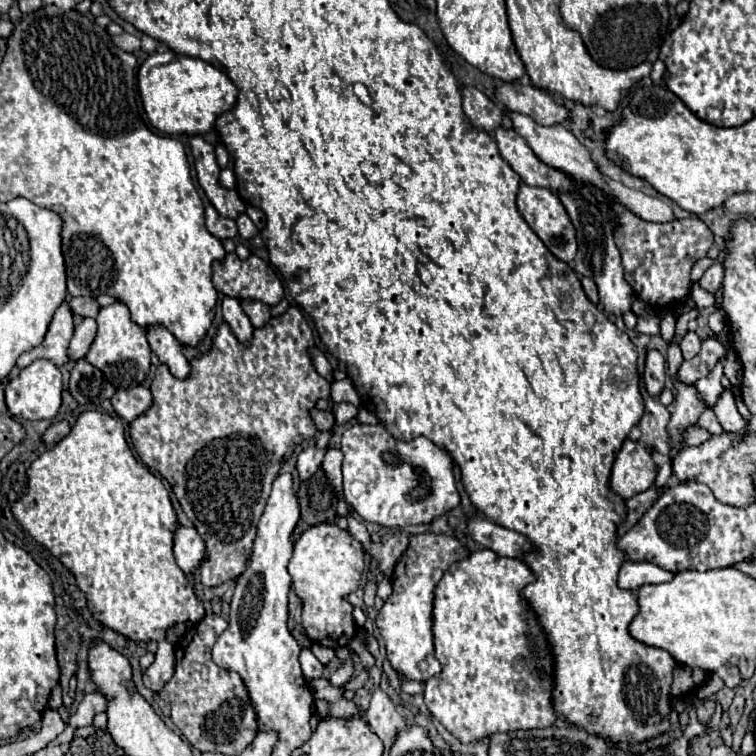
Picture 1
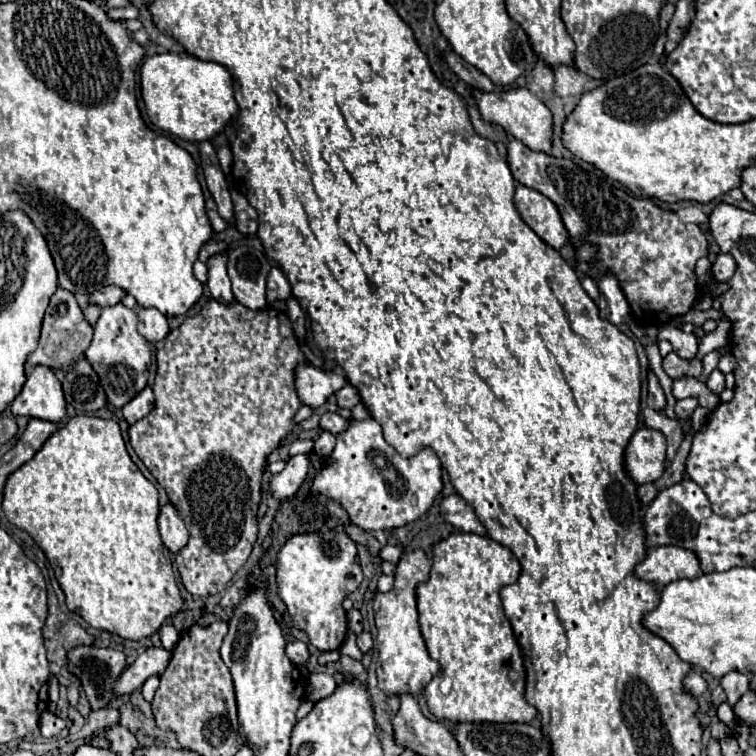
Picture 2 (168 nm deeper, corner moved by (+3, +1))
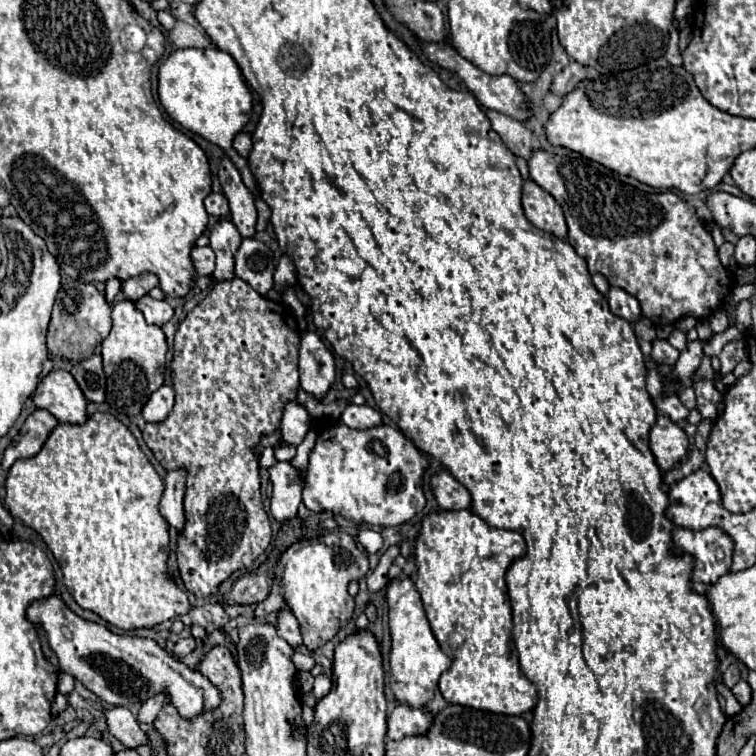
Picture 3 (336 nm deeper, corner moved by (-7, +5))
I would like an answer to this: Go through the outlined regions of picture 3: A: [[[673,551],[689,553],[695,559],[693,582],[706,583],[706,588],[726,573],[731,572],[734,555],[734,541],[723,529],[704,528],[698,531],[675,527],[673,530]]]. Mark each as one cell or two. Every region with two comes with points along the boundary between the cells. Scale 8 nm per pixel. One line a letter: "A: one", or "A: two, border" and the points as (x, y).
A: one

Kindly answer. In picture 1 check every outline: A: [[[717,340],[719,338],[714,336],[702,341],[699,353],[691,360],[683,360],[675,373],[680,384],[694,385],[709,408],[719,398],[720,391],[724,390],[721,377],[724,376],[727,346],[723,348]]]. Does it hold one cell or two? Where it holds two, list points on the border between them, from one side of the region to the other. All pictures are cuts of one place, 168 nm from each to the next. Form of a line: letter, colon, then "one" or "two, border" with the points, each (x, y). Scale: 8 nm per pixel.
A: two, border (725, 357), (721, 358), (703, 377), (693, 384)

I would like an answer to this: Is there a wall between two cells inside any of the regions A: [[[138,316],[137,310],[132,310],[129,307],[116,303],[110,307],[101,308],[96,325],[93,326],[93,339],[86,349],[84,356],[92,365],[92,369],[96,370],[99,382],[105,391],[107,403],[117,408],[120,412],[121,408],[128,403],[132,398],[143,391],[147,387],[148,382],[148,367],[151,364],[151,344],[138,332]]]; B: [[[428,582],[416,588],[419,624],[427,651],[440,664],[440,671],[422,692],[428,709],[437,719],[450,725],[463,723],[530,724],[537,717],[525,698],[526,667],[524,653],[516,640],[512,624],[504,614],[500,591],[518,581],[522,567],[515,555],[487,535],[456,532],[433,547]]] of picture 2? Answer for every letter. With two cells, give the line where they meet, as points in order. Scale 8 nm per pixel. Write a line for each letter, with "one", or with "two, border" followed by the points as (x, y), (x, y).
A: one
B: one

